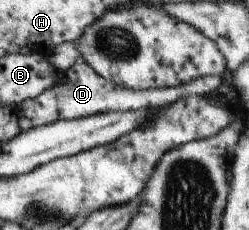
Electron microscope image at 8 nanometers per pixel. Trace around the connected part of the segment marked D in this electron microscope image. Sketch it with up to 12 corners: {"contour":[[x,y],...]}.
{"contour":[[78,60],[16,109],[26,131],[210,96],[226,76],[130,90]]}

